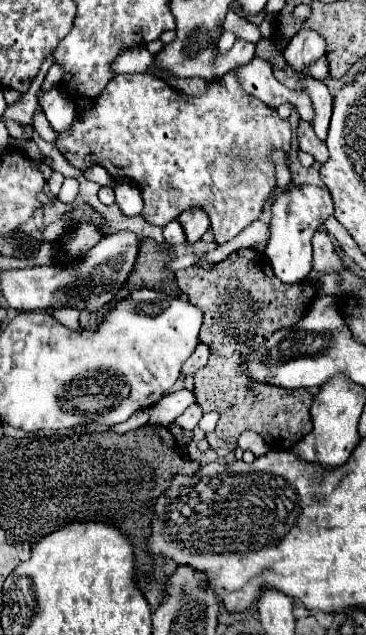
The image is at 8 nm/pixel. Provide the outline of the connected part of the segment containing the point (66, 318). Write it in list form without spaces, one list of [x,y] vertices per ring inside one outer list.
[[[46,308],[48,314],[52,314],[60,324],[68,326],[68,328],[78,328],[80,322],[80,310],[78,308]]]

